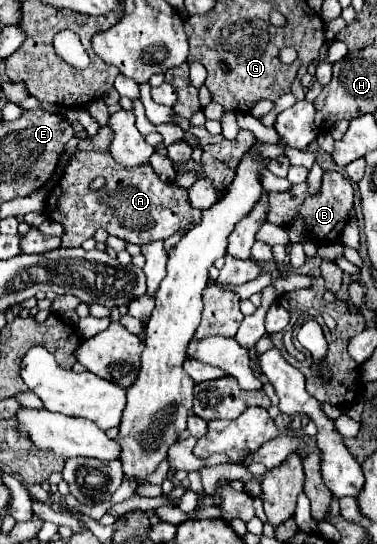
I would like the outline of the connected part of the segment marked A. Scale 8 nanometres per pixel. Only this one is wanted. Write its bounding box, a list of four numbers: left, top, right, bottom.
[43,152,201,248]

